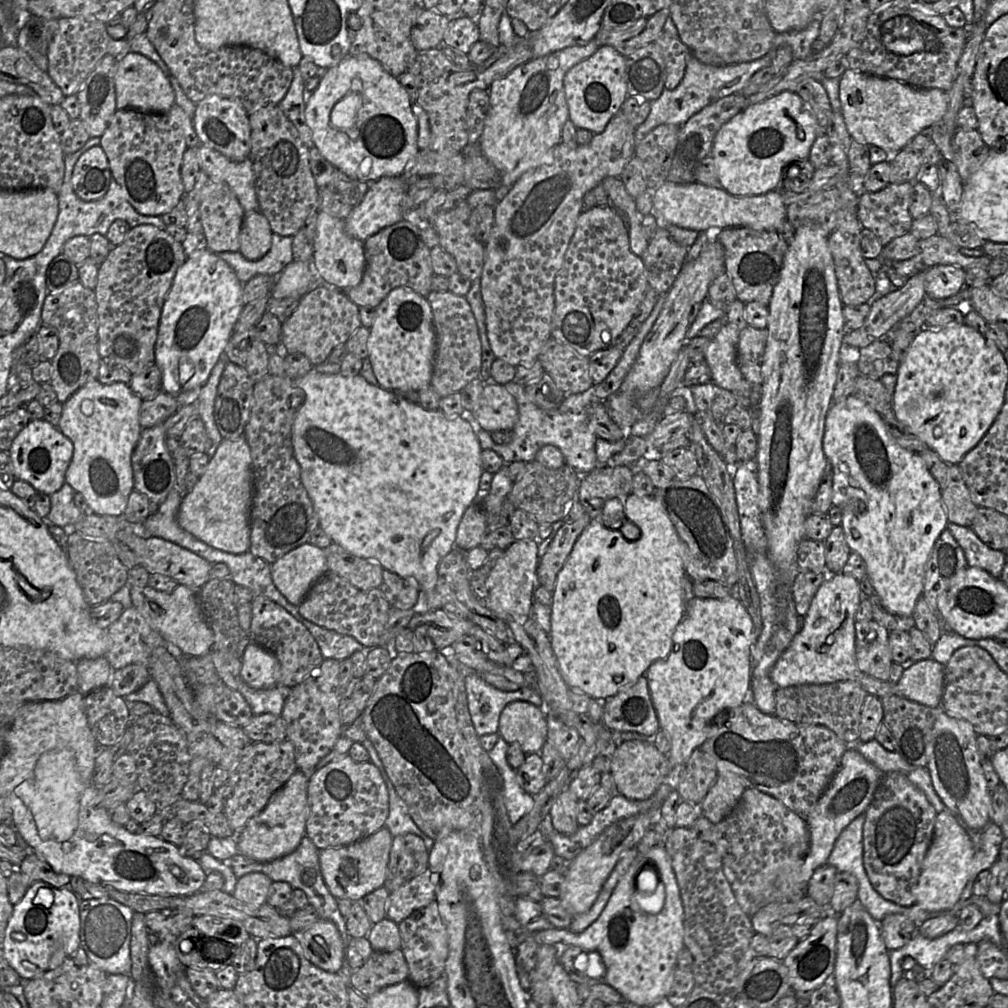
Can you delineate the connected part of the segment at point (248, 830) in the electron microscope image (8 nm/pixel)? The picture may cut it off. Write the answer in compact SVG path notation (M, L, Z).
M296 770L288 781L270 798L265 808L252 817L244 828L236 833L238 854L242 854L259 862L268 862L292 853L306 835L306 820L308 814L307 787L309 779L299 770Z

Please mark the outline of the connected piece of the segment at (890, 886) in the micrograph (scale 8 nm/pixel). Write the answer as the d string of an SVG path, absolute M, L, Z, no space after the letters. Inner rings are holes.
M882 773L873 800L865 811L863 825L863 865L873 888L886 900L903 907L916 903L916 885L922 863L934 837L937 812L924 792L915 786L907 773Z

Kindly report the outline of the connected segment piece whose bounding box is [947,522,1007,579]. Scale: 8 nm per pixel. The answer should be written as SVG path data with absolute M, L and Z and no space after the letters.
M948 522L947 529L964 551L967 564L1000 579L1007 557L1004 551L988 547L971 527Z

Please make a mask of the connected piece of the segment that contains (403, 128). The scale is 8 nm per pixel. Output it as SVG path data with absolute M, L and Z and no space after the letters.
M348 54L337 65L329 68L306 104L305 120L312 131L313 146L317 147L321 155L330 162L335 169L340 170L350 178L363 181L367 184L371 184L381 177L402 175L407 166L412 163L413 159L420 151L417 145L418 121L412 111L412 102L407 91L400 84L398 78L385 71L377 62L371 59L357 58Z

